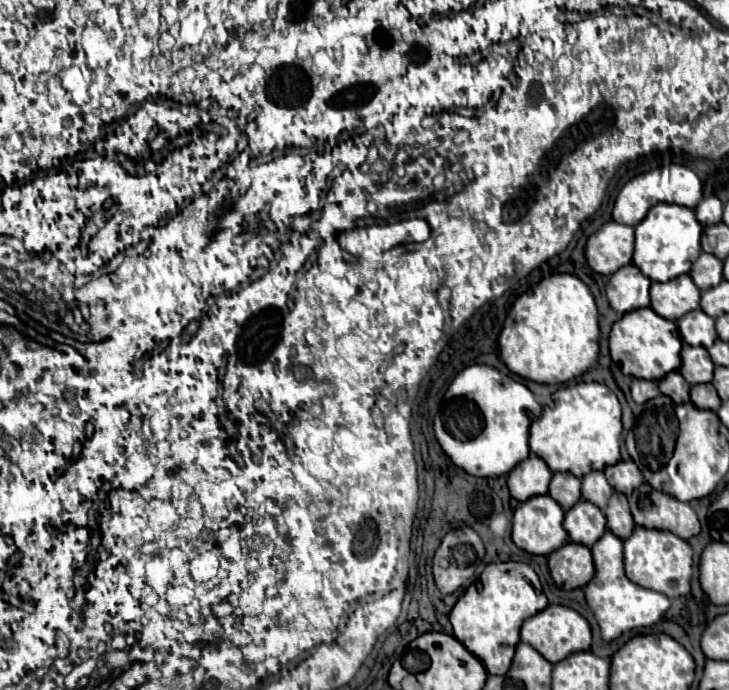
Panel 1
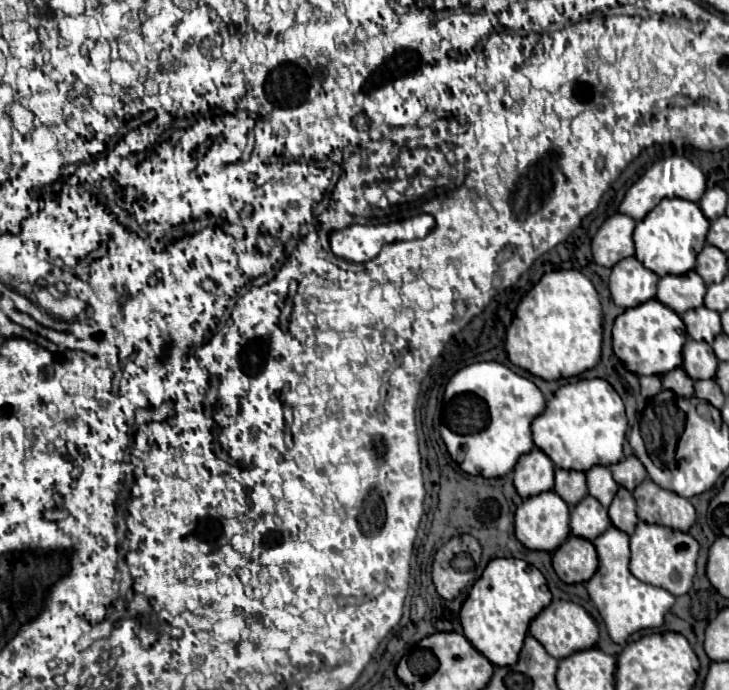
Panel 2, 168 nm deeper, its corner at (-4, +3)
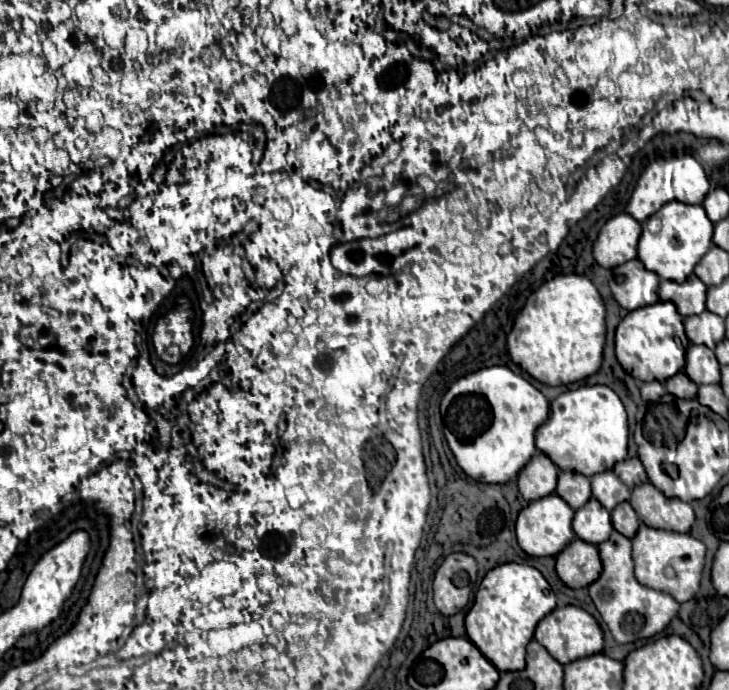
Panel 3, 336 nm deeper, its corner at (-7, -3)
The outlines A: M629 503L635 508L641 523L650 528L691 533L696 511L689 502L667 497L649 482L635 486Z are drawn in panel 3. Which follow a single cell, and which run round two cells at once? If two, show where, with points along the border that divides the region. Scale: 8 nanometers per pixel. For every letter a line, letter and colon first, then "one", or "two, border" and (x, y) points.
A: one

